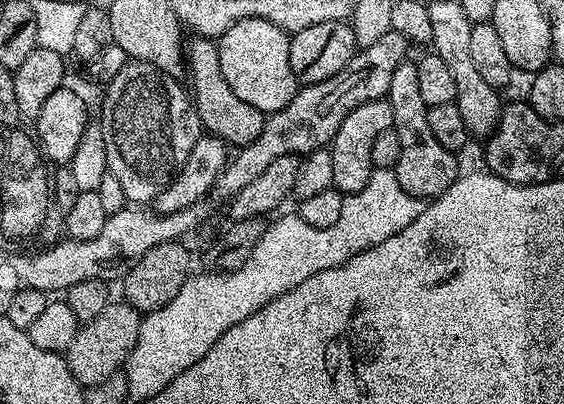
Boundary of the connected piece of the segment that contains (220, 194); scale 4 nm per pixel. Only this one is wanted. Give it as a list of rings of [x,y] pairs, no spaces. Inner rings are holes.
[[[393,31],[385,33],[380,40],[359,48],[350,65],[344,71],[324,79],[324,83],[304,85],[294,94],[294,98],[280,111],[269,114],[264,123],[264,131],[256,135],[252,143],[241,146],[238,153],[229,158],[222,173],[216,179],[212,197],[222,203],[229,202],[241,189],[248,187],[280,155],[305,155],[313,149],[329,146],[330,140],[340,131],[340,123],[348,119],[351,111],[356,111],[360,103],[380,101],[387,96],[392,75],[400,63],[407,60],[408,43]]]

